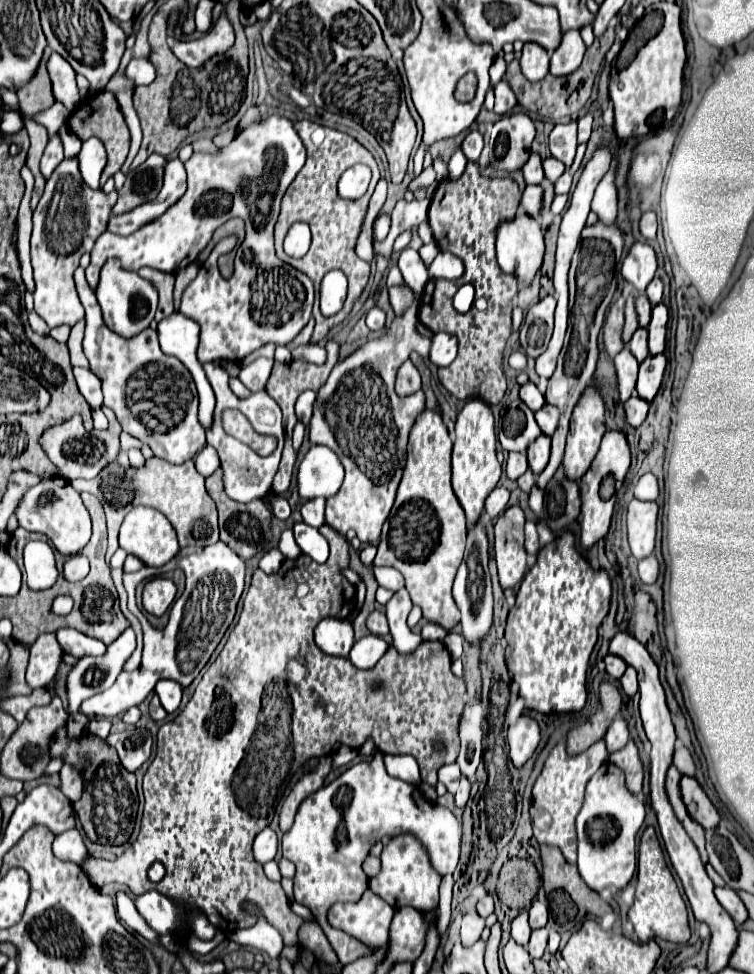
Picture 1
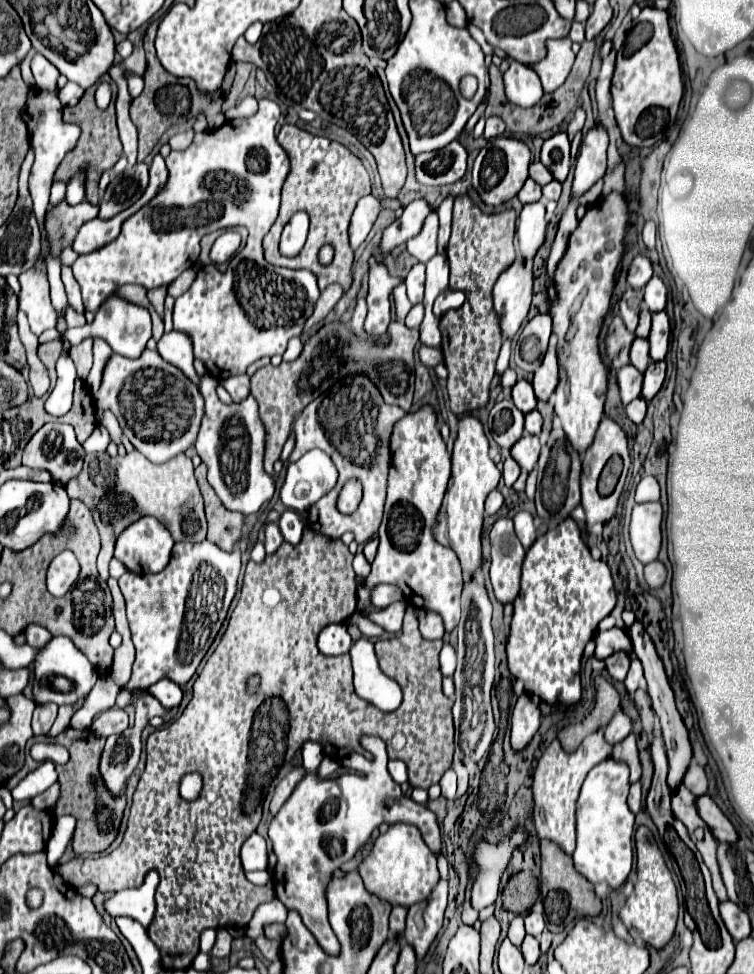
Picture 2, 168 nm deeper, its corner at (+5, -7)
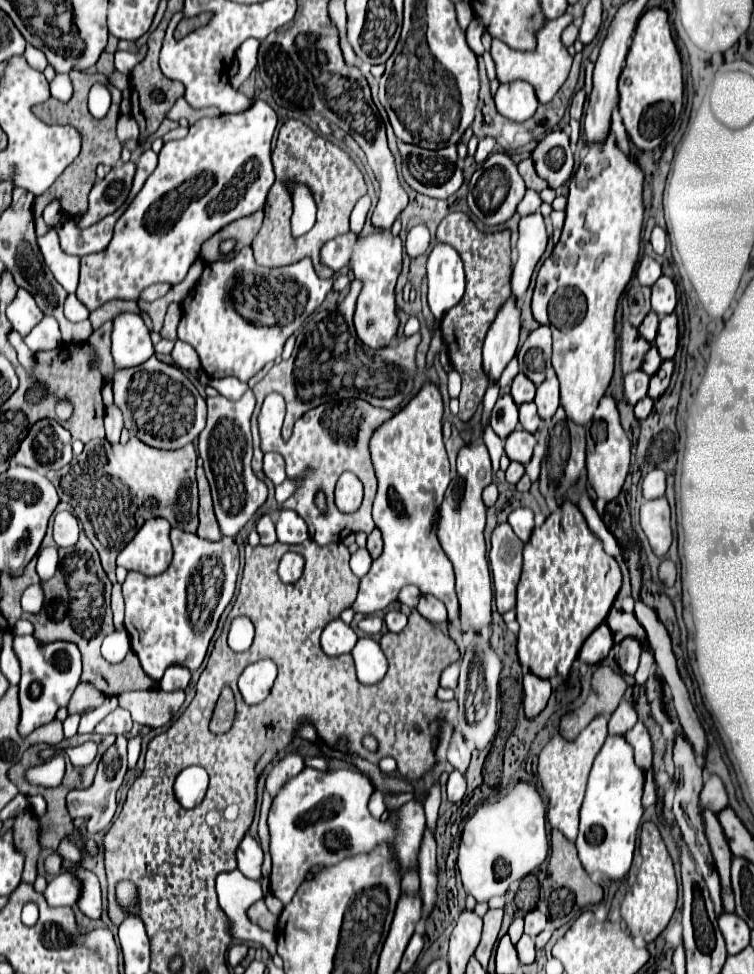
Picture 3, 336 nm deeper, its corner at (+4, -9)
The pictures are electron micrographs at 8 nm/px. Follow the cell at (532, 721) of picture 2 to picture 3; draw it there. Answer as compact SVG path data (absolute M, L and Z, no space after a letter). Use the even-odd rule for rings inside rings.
M527 672L525 678L523 678L523 710L525 710L525 718L533 720L535 716L539 716L539 712L543 712L543 708L547 706L549 696L551 696L551 684L547 680L541 680L535 674Z

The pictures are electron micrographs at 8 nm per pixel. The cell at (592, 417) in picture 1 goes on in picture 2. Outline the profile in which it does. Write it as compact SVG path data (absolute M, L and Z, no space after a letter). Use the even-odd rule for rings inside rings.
M612 192L606 198L588 206L578 228L570 234L566 252L554 272L554 282L548 290L548 314L554 322L554 336L558 336L560 352L560 382L556 386L554 412L562 422L568 442L584 452L596 434L604 412L604 398L608 386L608 370L602 362L598 336L604 316L610 308L610 298L616 284L616 270L626 252L624 236L630 220L628 200L620 192Z

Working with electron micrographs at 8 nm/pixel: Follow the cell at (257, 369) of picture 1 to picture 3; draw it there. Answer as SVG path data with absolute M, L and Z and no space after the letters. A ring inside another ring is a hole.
M219 378L219 380L209 380L209 386L217 388L221 396L229 398L229 400L239 400L245 390L249 388L245 382L237 380L237 378Z

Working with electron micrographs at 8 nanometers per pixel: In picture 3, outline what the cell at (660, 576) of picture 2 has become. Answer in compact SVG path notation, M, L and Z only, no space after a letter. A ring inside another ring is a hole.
M663 560L661 566L659 566L659 580L661 580L665 586L673 586L673 584L675 584L675 576L677 576L675 564L673 564L671 560Z

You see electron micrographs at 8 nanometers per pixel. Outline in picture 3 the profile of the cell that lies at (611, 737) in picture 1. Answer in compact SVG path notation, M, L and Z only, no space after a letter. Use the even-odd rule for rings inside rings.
M621 700L621 704L617 706L617 710L609 718L609 734L625 736L635 724L637 724L637 712L633 710L631 704L627 704L625 700Z

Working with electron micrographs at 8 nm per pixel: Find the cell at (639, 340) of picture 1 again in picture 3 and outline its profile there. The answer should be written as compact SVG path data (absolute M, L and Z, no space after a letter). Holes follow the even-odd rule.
M651 346L651 348L649 348L649 352L647 352L647 354L645 354L645 358L643 358L643 366L641 366L641 370L643 370L645 374L653 376L653 374L657 372L659 364L661 364L659 352L657 352L657 348L655 348L655 346Z

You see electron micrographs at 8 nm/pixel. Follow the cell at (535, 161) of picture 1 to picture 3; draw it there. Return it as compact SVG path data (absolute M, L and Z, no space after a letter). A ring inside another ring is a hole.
M527 190L527 194L525 194L525 198L519 202L519 206L517 206L517 212L521 214L521 216L527 216L527 214L533 214L533 212L537 212L539 210L539 206L543 204L543 200L541 200L541 196L539 196L539 192L535 192L535 190Z

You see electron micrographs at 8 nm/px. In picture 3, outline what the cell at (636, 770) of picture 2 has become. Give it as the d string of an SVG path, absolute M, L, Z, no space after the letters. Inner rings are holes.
M637 722L629 730L629 734L625 734L625 740L635 750L635 762L637 762L637 766L641 766L641 770L649 770L653 754L651 754L651 738L649 738L647 728L643 726L643 722Z

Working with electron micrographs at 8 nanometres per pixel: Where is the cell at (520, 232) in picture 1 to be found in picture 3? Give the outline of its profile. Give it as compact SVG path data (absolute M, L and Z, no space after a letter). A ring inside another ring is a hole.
M511 296L497 312L497 318L493 320L493 326L489 328L483 344L483 368L489 380L499 380L503 368L515 356L519 344L519 330L521 310Z

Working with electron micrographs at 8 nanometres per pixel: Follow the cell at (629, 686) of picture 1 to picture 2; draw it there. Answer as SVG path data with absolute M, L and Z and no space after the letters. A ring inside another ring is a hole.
M632 658L632 666L630 666L630 672L628 672L624 684L626 684L626 690L628 690L630 694L636 692L638 686L642 684L642 664L640 664L638 658Z

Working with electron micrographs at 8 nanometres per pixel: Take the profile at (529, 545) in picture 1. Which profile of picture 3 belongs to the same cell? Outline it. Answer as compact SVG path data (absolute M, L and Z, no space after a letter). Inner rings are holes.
M517 508L509 514L509 520L507 520L513 528L513 532L519 536L521 542L529 542L531 534L533 534L533 512L529 508Z

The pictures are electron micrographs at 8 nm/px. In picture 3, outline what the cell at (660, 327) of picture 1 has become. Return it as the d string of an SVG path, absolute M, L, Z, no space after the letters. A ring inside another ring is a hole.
M669 314L663 316L659 322L659 330L657 330L657 338L655 338L655 346L659 350L659 356L663 360L673 358L675 350L677 350L677 336L679 336L679 328L677 328L677 316Z

